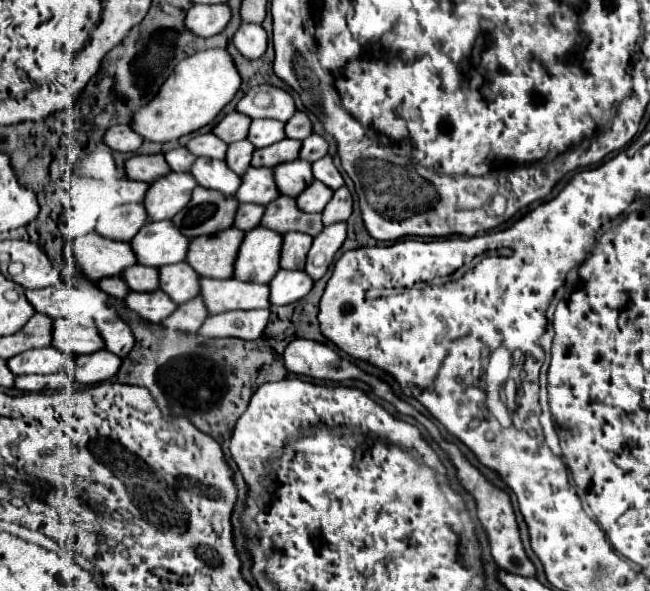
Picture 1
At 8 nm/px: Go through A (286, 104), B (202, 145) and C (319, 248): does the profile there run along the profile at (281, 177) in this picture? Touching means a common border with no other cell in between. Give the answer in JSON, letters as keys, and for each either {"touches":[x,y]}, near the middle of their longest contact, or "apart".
{"A":"apart","B":"apart","C":"apart"}

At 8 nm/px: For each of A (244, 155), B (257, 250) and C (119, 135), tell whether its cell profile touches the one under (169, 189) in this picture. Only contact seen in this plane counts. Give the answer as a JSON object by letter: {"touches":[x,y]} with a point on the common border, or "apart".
{"A":"apart","B":"apart","C":"apart"}

